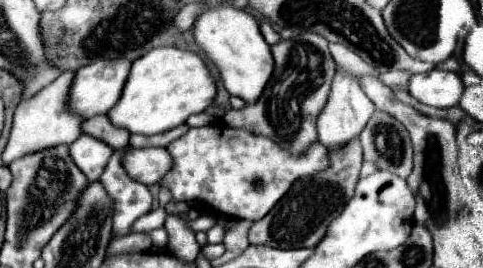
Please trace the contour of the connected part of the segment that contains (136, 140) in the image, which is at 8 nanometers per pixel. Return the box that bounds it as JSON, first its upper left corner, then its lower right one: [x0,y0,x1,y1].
[130,125,190,147]

